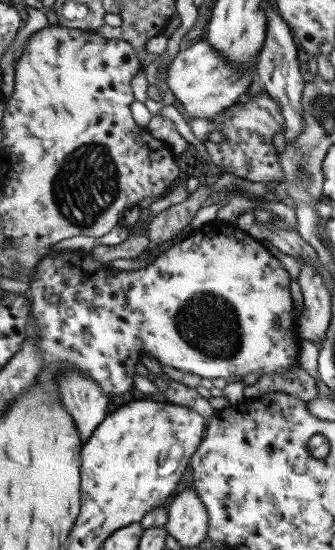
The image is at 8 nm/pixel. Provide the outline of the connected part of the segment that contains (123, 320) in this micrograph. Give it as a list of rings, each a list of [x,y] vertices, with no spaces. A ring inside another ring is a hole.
[[[207,224],[202,228],[195,229],[192,235],[171,246],[170,250],[161,253],[157,259],[148,265],[147,268],[137,271],[121,270],[117,273],[111,272],[109,264],[97,261],[89,252],[77,250],[57,250],[47,255],[38,265],[32,280],[33,289],[33,317],[36,326],[40,328],[40,342],[38,346],[44,350],[46,366],[39,376],[40,386],[44,386],[52,396],[60,396],[63,400],[62,389],[59,385],[59,373],[67,373],[73,369],[83,369],[89,377],[99,382],[106,394],[112,396],[121,395],[135,389],[135,369],[137,363],[141,362],[141,353],[147,352],[154,356],[166,366],[175,367],[185,372],[193,372],[201,377],[210,378],[215,381],[217,378],[231,378],[231,376],[247,376],[247,374],[281,374],[287,376],[289,372],[297,372],[297,368],[303,366],[301,362],[301,341],[298,327],[299,316],[295,315],[295,298],[291,294],[293,274],[285,268],[285,264],[275,257],[262,240],[251,235],[241,228],[233,226],[211,226]]]

